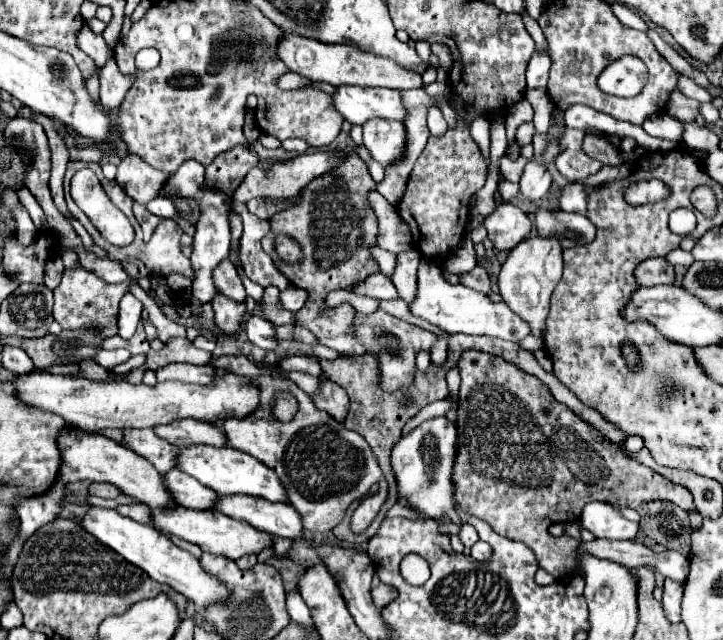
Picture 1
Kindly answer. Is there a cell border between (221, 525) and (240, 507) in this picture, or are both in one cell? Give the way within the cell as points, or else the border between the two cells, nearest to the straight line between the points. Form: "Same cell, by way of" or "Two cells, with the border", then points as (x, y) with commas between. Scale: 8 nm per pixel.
Two cells, with the border (213, 509), (234, 520), (250, 523), (250, 526), (253, 526), (256, 530), (272, 535)

